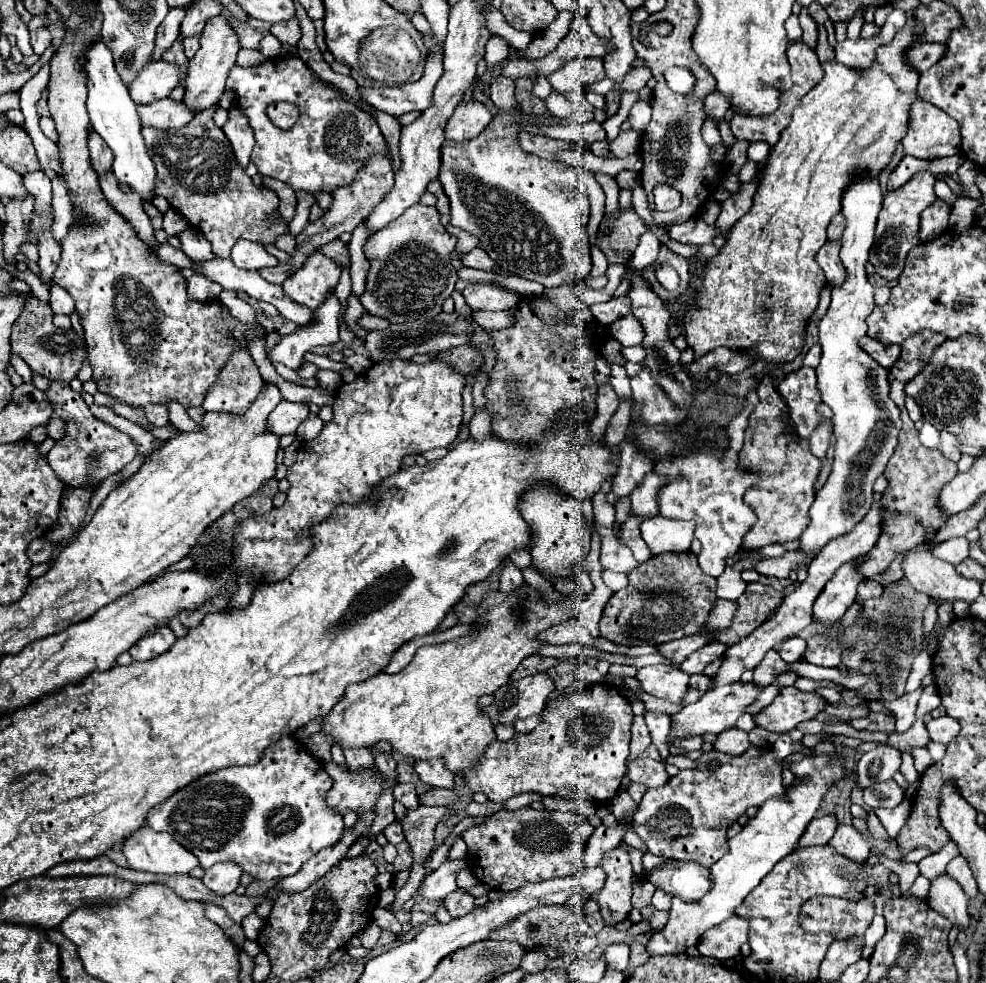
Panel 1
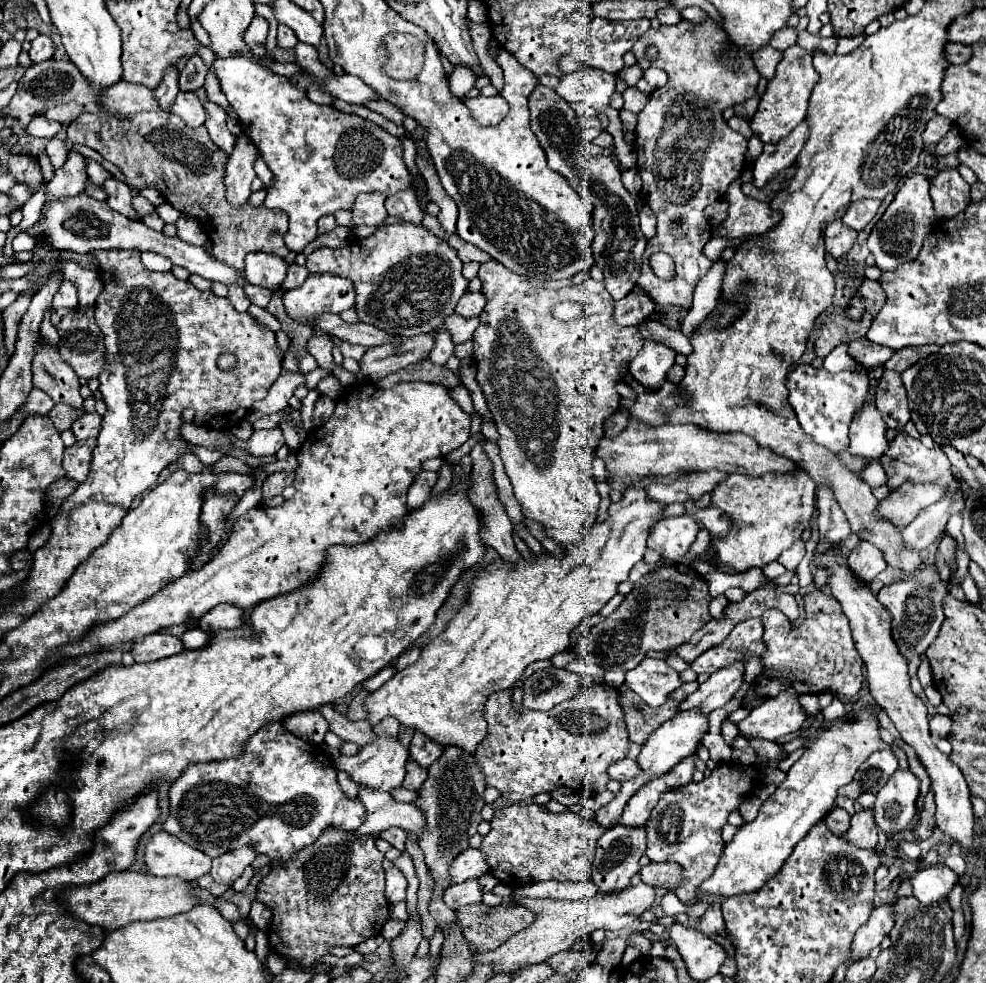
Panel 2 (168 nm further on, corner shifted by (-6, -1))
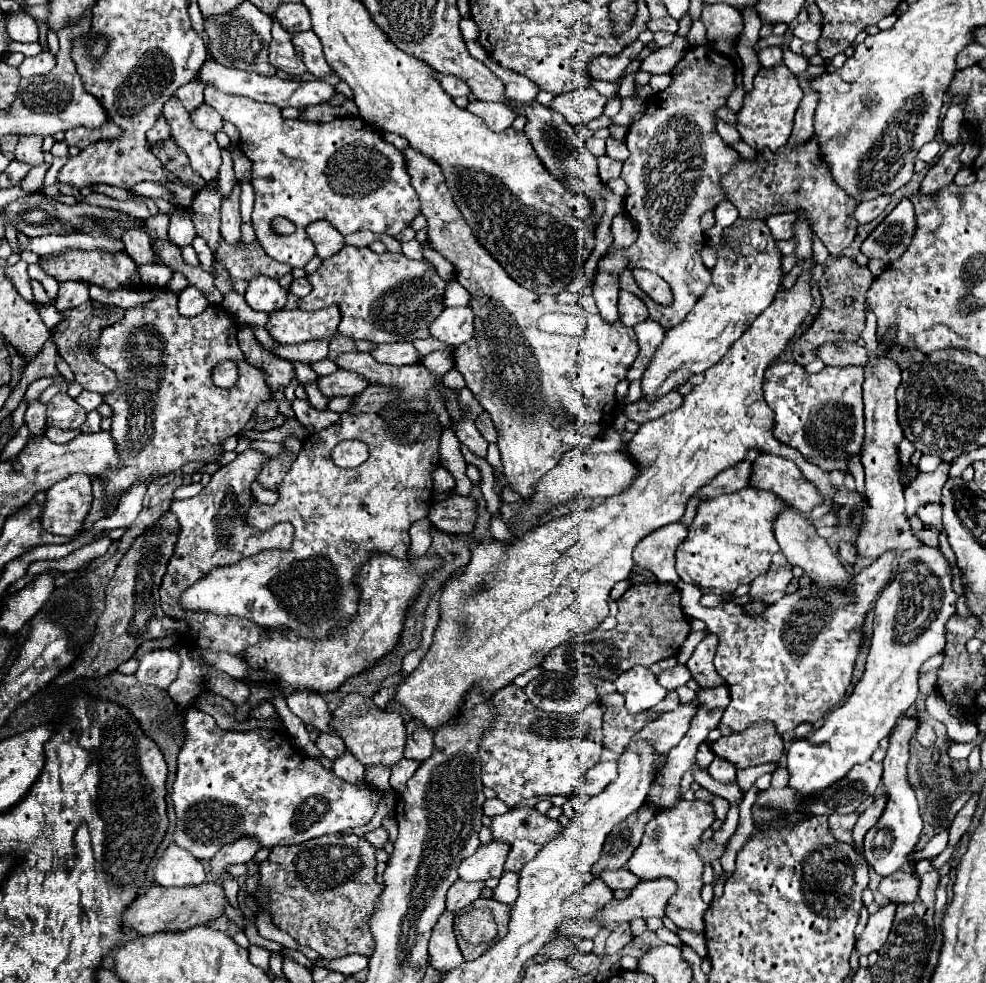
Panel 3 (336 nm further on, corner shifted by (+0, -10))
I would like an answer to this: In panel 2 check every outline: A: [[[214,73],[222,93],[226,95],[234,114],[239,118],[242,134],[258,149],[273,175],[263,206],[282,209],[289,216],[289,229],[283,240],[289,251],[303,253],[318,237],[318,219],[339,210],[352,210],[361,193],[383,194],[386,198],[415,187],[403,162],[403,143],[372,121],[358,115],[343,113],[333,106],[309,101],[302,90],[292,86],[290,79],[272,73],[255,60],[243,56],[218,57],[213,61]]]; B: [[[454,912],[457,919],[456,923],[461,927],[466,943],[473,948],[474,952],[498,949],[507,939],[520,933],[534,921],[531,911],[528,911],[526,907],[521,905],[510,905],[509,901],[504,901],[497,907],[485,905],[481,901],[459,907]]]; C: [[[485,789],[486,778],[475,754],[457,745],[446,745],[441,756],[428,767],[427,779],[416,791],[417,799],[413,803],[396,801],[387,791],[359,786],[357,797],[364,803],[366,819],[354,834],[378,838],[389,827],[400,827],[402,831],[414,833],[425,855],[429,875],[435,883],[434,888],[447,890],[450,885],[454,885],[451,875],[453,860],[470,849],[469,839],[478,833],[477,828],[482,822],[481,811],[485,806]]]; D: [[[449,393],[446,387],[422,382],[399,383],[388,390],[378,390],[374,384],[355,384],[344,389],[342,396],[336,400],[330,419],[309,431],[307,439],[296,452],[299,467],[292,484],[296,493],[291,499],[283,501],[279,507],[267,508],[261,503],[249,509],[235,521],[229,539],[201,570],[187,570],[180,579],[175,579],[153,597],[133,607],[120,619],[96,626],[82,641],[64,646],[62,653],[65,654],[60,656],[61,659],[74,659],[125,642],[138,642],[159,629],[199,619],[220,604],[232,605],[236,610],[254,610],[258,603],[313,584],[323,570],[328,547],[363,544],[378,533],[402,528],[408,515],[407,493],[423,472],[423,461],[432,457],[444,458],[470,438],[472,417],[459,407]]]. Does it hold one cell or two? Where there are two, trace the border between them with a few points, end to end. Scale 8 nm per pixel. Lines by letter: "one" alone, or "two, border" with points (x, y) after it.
A: one
B: one
C: two, border (412, 804), (419, 809), (424, 818), (424, 828), (418, 836)
D: one

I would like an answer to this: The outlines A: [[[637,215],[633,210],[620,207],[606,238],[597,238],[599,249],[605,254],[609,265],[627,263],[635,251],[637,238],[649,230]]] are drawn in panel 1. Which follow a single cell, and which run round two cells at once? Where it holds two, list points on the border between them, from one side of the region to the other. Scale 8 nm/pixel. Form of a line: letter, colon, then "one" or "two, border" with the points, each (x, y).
A: one

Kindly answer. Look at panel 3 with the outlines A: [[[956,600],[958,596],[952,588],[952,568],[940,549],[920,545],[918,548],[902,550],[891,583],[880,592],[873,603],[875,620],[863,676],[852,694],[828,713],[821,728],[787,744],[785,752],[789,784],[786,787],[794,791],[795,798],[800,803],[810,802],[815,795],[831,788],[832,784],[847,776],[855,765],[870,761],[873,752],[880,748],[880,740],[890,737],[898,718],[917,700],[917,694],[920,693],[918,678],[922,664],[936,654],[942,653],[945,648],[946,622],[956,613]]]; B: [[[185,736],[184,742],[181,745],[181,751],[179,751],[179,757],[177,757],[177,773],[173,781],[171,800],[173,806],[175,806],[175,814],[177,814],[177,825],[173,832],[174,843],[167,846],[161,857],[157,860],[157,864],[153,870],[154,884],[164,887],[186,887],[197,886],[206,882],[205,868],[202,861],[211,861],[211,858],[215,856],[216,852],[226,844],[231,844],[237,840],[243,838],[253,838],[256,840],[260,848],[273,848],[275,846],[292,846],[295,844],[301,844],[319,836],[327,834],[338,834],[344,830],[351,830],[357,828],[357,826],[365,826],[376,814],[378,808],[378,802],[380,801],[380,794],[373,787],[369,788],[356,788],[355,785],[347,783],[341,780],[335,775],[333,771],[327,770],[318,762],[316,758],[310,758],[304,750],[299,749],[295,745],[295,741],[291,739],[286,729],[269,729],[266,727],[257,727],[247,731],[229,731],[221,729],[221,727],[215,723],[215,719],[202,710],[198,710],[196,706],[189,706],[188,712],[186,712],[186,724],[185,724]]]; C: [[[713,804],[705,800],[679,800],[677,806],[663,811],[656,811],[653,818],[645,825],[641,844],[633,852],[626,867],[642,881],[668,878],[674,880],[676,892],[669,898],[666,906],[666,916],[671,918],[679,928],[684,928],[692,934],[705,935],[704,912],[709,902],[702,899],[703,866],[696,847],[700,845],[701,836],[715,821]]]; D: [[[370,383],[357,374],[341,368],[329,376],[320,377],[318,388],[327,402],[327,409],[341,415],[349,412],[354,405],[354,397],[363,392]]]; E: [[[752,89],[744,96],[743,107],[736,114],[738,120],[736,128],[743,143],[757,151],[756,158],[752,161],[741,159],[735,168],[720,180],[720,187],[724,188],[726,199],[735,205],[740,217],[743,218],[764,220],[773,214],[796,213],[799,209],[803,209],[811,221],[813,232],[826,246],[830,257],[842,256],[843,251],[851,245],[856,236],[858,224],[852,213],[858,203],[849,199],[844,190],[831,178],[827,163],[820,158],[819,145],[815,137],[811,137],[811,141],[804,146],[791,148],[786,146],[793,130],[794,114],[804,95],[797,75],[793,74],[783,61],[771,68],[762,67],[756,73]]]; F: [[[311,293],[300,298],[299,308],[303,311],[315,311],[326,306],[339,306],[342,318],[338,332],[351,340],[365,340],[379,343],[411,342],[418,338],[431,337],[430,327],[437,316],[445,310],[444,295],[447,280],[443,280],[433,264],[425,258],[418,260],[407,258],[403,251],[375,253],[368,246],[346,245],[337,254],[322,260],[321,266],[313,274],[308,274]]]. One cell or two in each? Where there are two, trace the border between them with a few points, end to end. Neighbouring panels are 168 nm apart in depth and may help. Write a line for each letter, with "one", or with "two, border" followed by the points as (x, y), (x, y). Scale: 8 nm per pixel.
A: one
B: two, border (173, 843), (187, 849), (201, 861)
C: one
D: two, border (353, 397), (338, 395), (326, 400)
E: two, border (785, 146), (782, 145), (775, 151), (770, 151), (766, 148), (757, 152)
F: one

